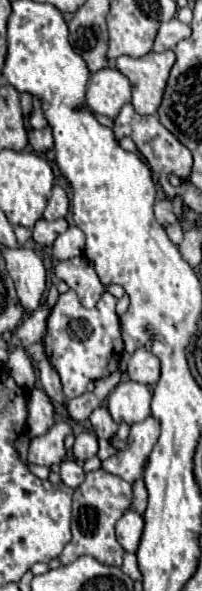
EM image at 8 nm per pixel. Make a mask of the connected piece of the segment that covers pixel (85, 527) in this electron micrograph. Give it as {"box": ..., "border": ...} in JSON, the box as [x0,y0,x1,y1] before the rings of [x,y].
{"box":[58,468,132,566],"border":[[[102,468],[96,472],[88,472],[86,480],[74,490],[72,500],[72,540],[66,544],[62,554],[58,556],[62,564],[70,564],[80,556],[92,556],[102,564],[120,566],[124,550],[120,548],[114,536],[114,524],[118,518],[130,508],[132,502],[132,486],[124,484],[118,476],[104,472]]]}

